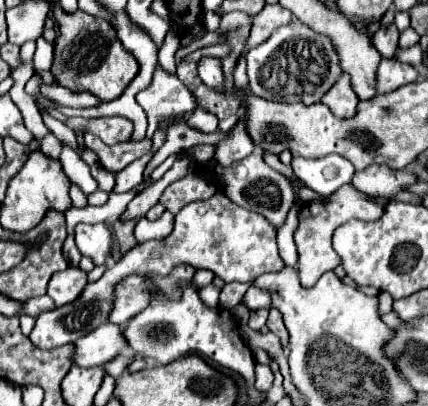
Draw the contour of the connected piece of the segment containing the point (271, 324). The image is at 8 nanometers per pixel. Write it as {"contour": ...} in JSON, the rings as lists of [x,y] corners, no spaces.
{"contour":[[[270,308],[270,316],[268,316],[266,326],[270,328],[270,332],[274,332],[280,338],[282,346],[288,346],[288,332],[286,332],[282,316],[280,316],[280,312],[276,312],[276,308]]]}

